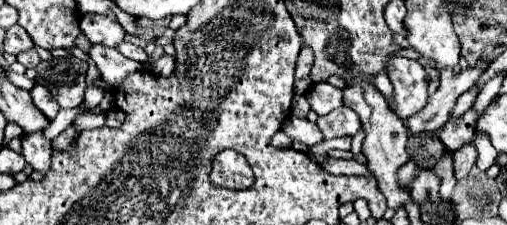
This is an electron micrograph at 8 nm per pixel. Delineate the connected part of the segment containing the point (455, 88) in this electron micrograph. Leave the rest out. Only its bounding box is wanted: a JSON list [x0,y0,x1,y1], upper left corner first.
[405,58,489,134]

